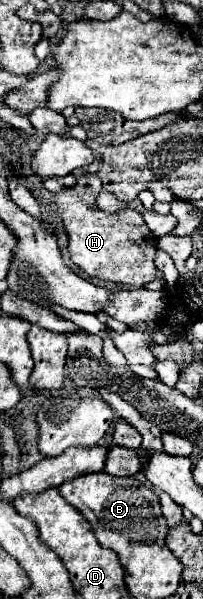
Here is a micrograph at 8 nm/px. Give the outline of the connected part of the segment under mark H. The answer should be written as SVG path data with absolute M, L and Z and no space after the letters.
M67 189L63 193L57 193L53 201L57 205L57 213L69 237L67 243L69 257L83 273L87 273L87 277L133 285L133 287L141 287L143 283L155 279L157 267L153 259L157 243L155 235L147 229L139 213L131 211L131 213L113 215L105 211L93 211L89 205L95 203L95 197L77 189Z

